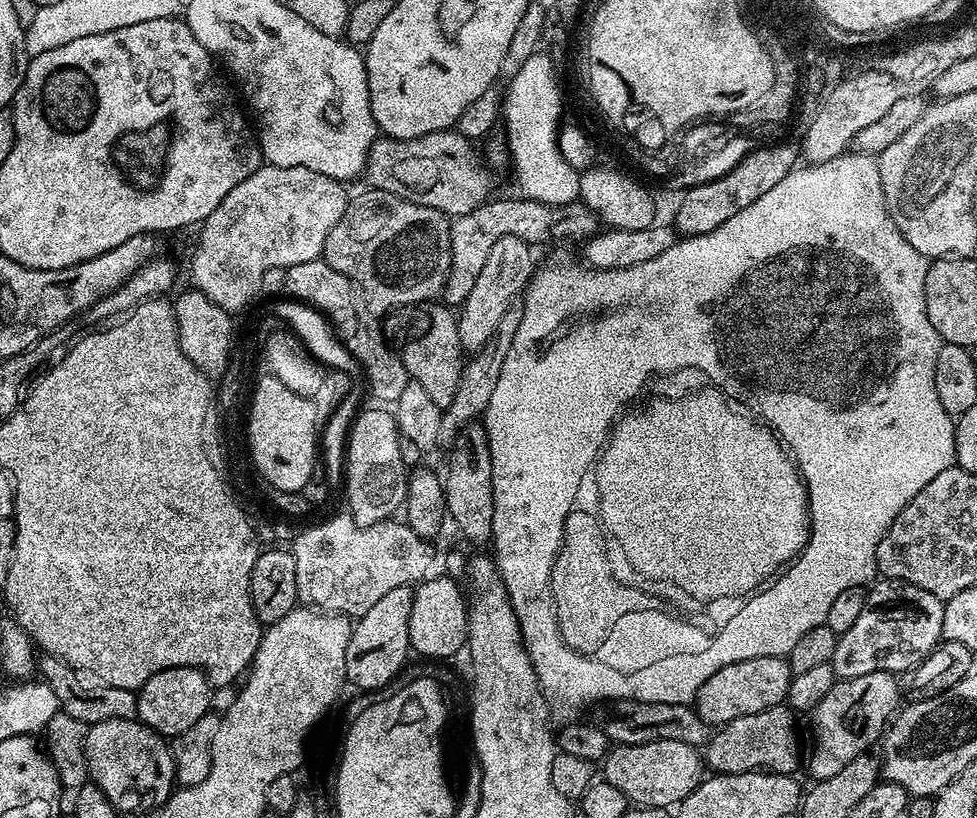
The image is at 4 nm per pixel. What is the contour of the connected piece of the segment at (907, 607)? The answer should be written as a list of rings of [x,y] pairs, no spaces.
[[[884,578],[879,582],[871,585],[858,622],[839,633],[831,666],[841,680],[875,672],[907,674],[941,643],[944,601],[904,580]]]

